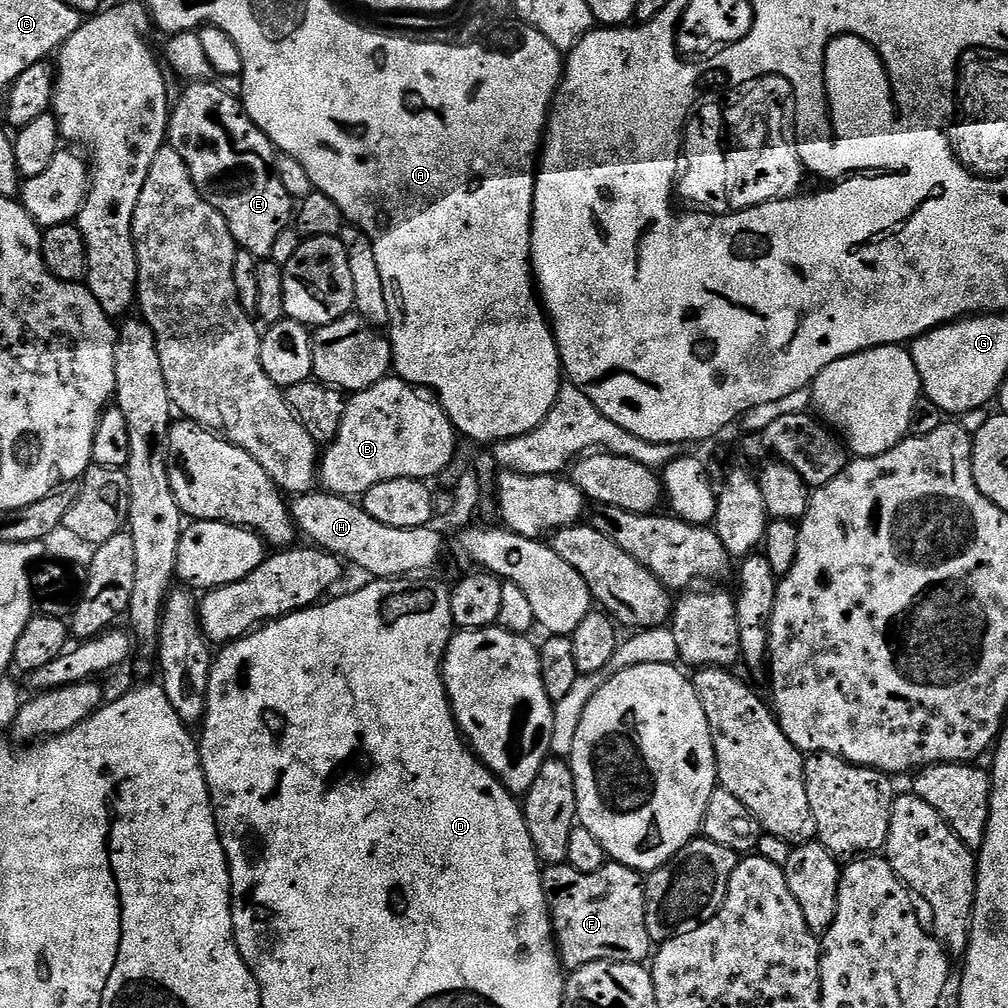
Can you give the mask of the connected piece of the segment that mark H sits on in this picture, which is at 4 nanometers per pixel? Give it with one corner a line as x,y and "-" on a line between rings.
313,490
295,497
291,501
290,511
296,527
301,533
309,536
311,543
317,548
331,552
333,556
340,557
341,561
349,565
357,564
367,575
381,580
395,580
397,578
412,578
417,574
424,574
427,568
432,568
440,560
444,552
444,536
435,532
435,527
426,528
395,528
378,522
378,518
370,518
370,514
355,499
338,496
335,492
327,490

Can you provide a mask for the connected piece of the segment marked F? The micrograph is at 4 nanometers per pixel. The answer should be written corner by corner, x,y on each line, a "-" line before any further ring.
565,862
547,865
543,874
548,913
552,916
552,935
556,938
556,951
565,969
575,970
603,960
644,964
653,955
654,941
646,926
646,880
641,873
615,862
607,862
594,873
580,873

